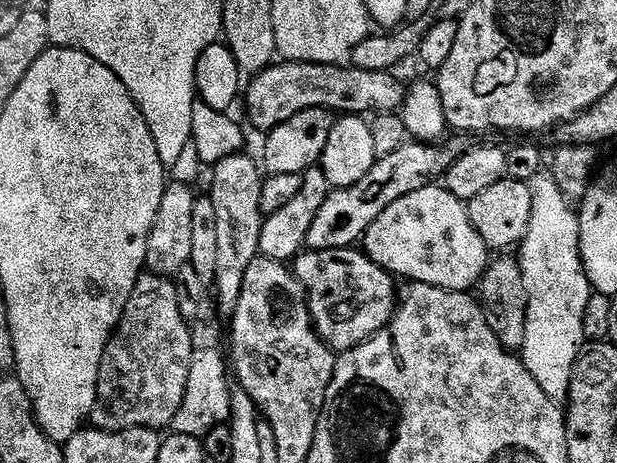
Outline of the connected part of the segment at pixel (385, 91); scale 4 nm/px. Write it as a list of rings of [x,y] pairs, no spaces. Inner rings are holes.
[[[279,61],[256,74],[248,87],[246,84],[247,119],[260,133],[266,133],[289,121],[289,117],[314,107],[360,117],[395,113],[407,96],[407,87],[397,76],[389,71],[369,71],[350,65]]]

